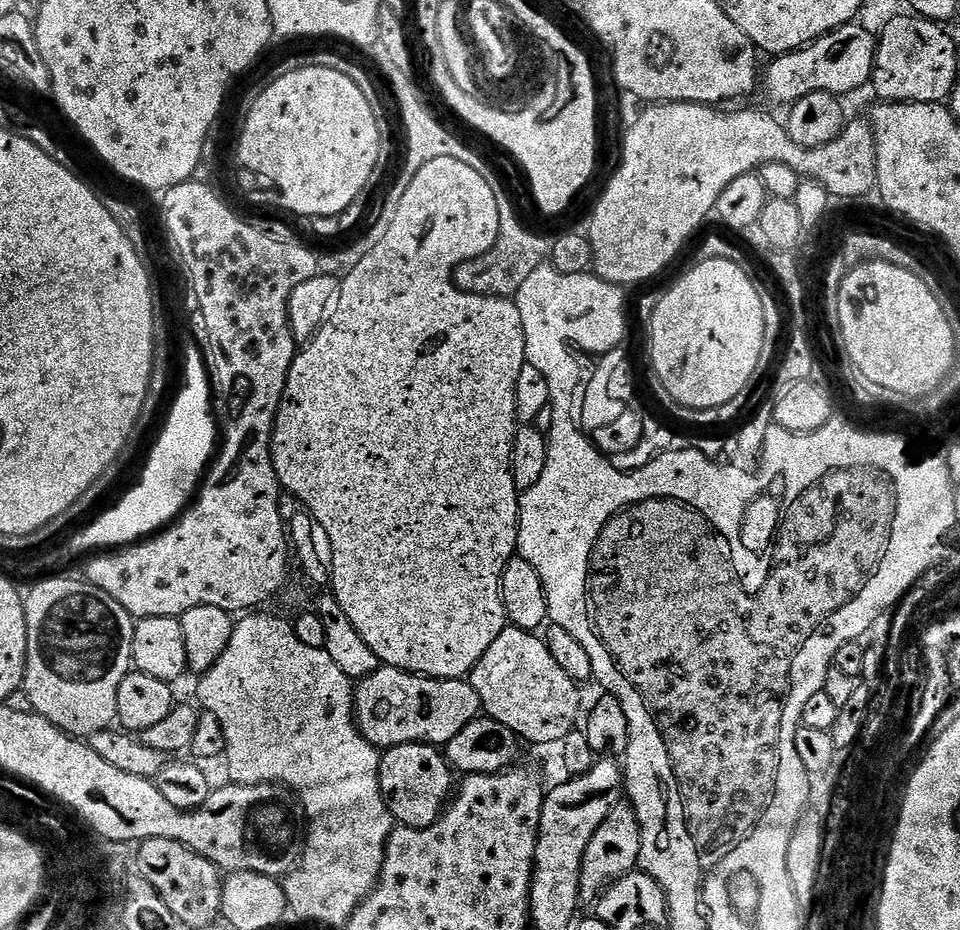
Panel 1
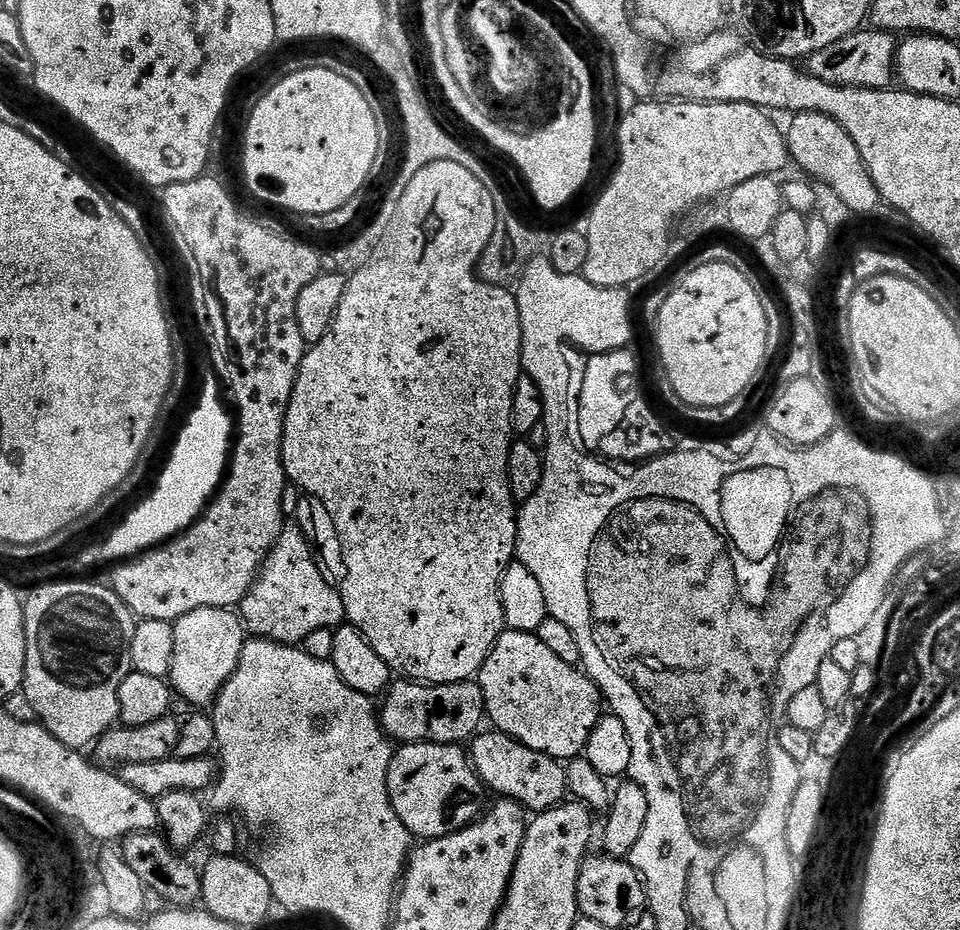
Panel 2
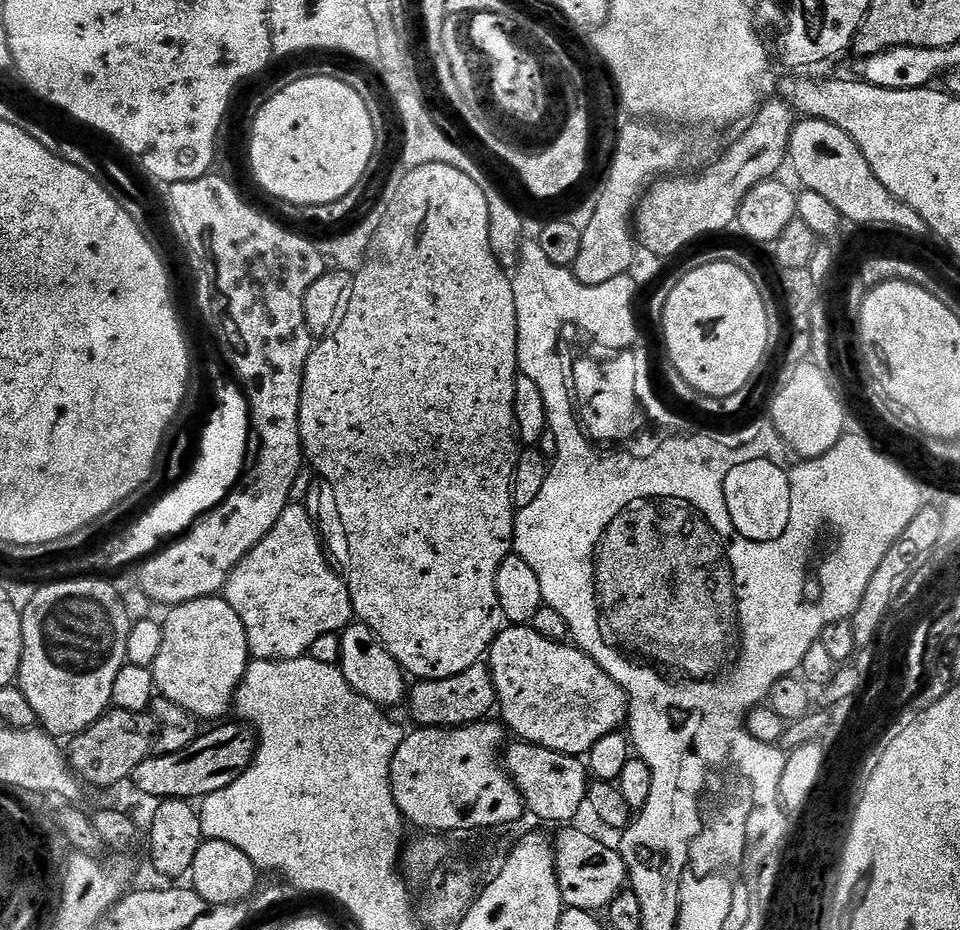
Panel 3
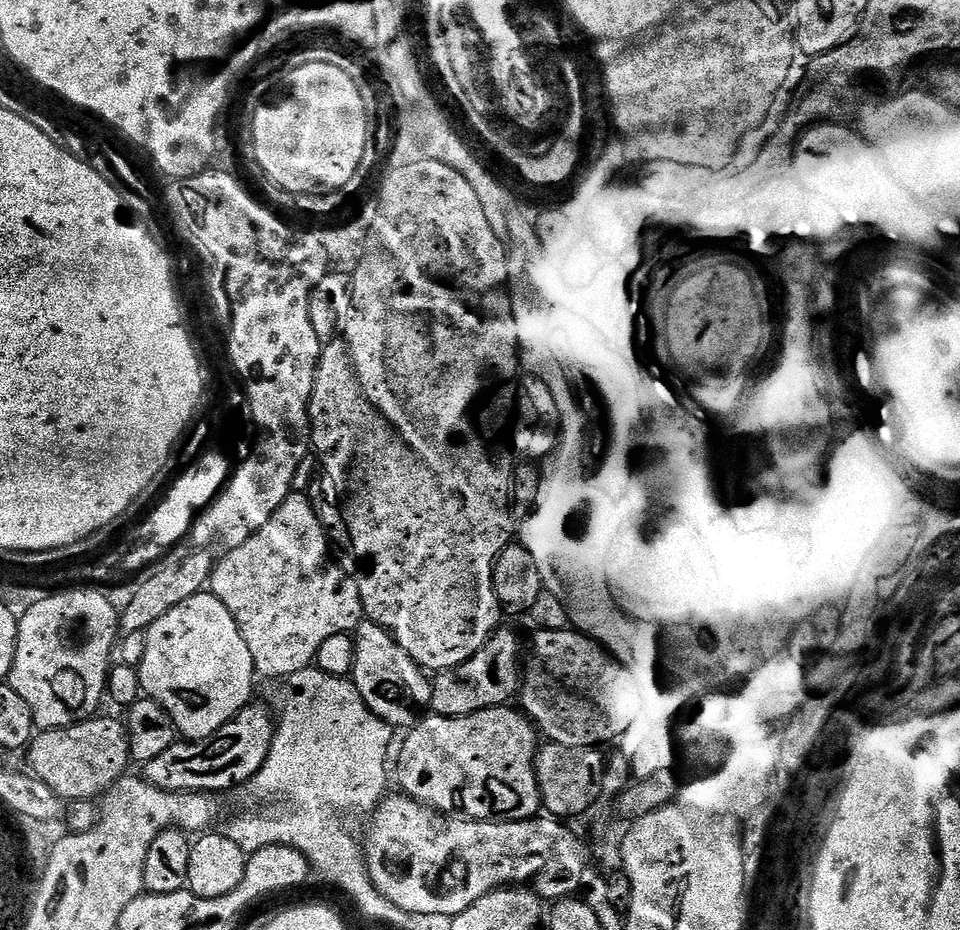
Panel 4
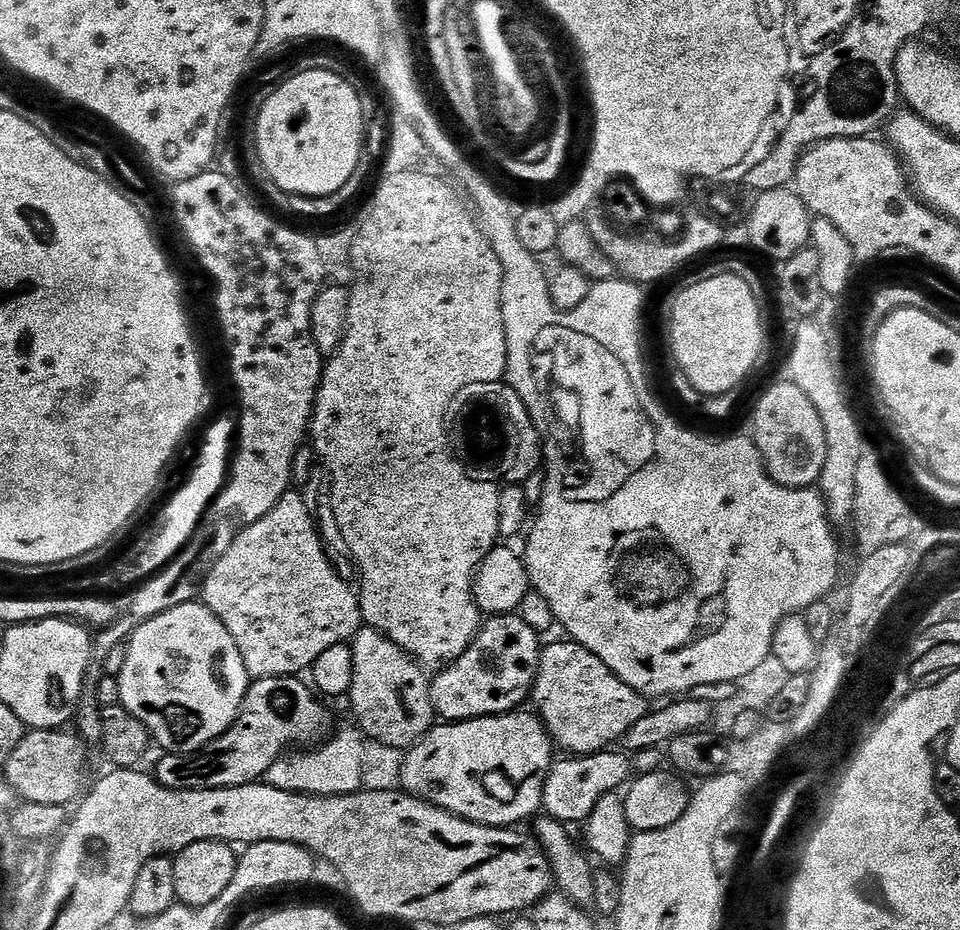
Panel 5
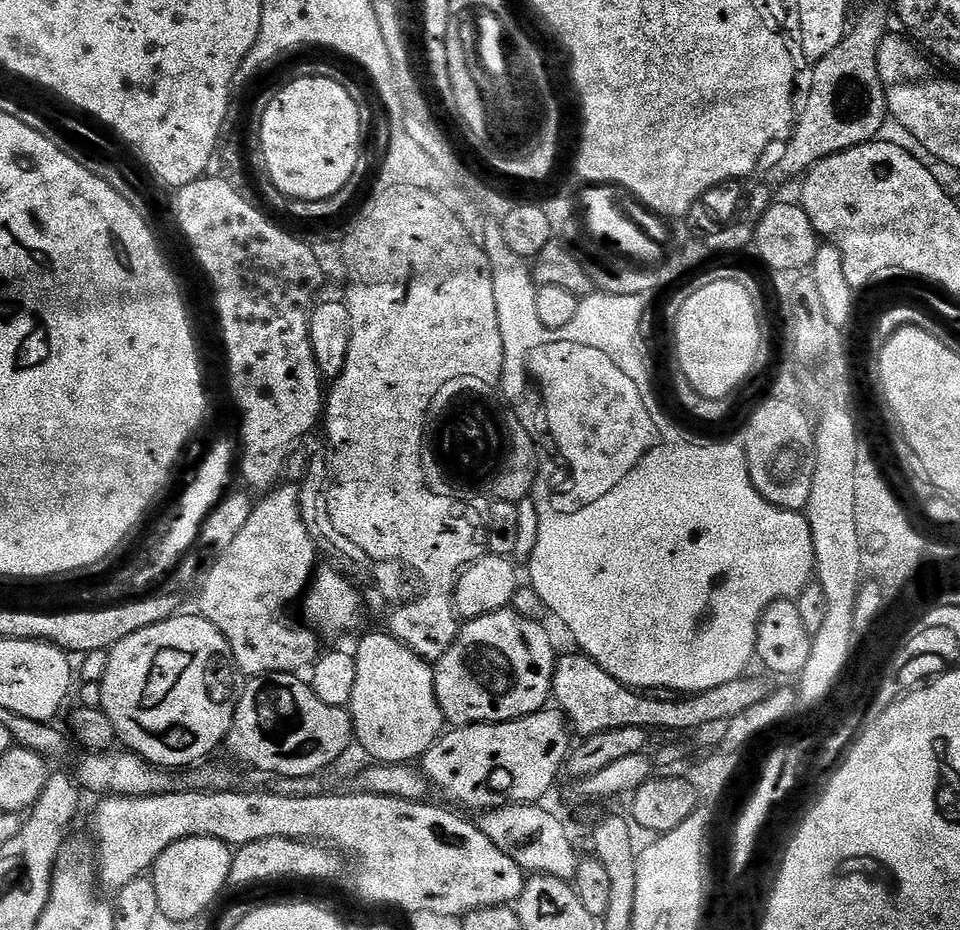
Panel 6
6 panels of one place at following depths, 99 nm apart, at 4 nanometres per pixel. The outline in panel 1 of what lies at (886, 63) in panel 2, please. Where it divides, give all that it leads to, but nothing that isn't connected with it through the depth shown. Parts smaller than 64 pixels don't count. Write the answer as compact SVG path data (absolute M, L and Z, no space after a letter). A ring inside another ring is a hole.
M859 22L843 24L840 28L818 37L813 44L798 48L794 52L777 55L776 60L762 72L762 92L776 104L791 106L806 94L829 92L831 96L844 98L847 92L856 92L872 78L872 68L876 65L878 40Z

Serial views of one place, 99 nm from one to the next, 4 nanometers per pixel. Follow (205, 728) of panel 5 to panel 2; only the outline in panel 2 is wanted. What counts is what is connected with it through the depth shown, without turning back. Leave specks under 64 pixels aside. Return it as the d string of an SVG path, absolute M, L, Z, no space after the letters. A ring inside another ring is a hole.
M199 608L190 610L190 614L182 614L182 618L172 624L172 630L170 684L175 695L189 700L192 706L211 705L234 674L244 649L246 629L241 617L227 608Z

